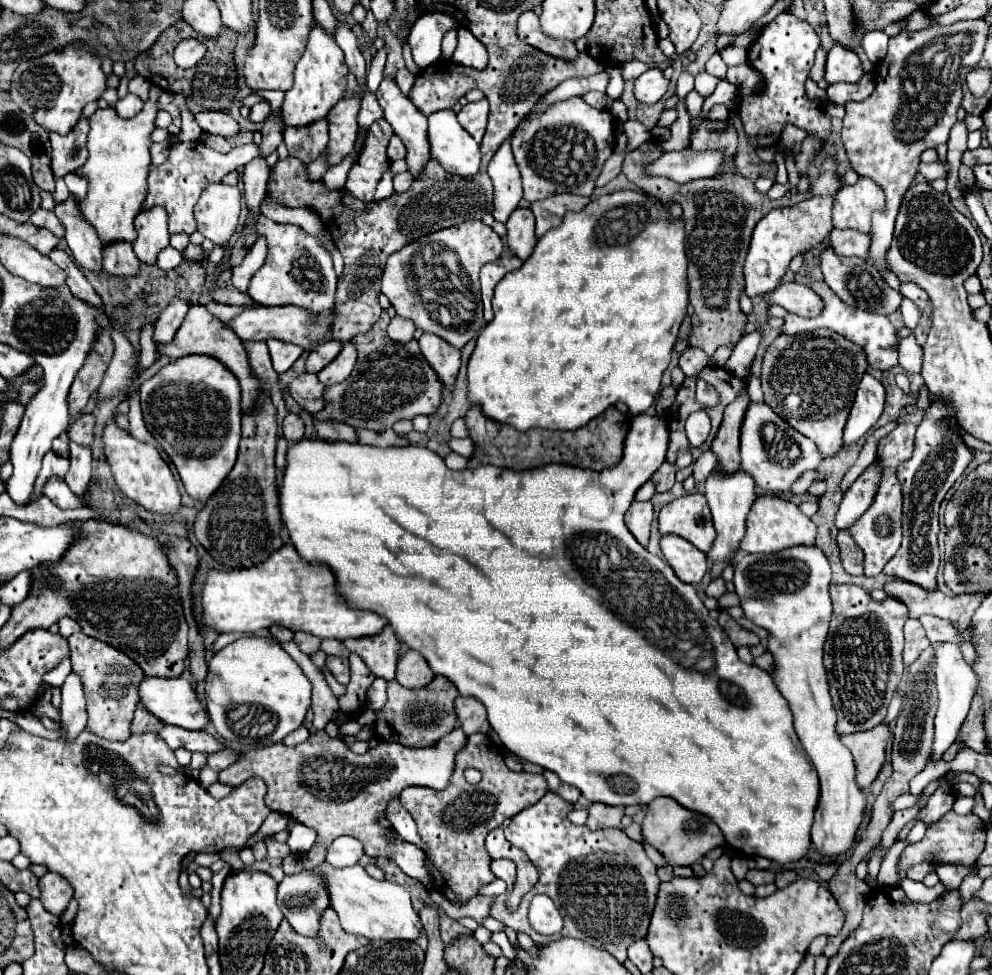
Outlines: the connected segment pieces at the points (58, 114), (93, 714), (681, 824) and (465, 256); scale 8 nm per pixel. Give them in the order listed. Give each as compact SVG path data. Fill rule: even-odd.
M79 43L79 47L71 45L63 51L21 63L13 73L11 99L19 105L19 109L31 115L43 129L67 135L79 121L81 109L103 95L103 91L107 89L105 81L107 77L101 69L101 63L97 63L97 57L93 57Z
M75 633L69 637L69 649L71 649L71 663L73 671L81 677L85 685L85 697L87 697L87 711L89 721L87 729L95 735L111 741L125 741L131 731L133 711L137 707L137 685L143 681L141 667L123 655L121 651L113 649L111 645L97 641L93 637L87 637L85 633Z
M657 797L647 805L647 813L641 823L641 833L643 841L653 845L667 859L669 867L689 867L711 849L725 845L721 829L709 817L683 809L677 801L669 797Z
M465 221L461 225L441 229L437 233L431 233L431 235L425 235L425 237L413 241L411 245L403 247L401 251L397 251L389 257L385 271L383 271L383 279L381 279L383 295L391 301L391 305L395 307L399 317L411 319L415 323L415 327L421 329L423 333L433 333L461 351L465 347L465 343L471 339L477 339L477 335L483 329L479 271L483 265L497 261L501 251L503 251L503 243L501 243L499 235L491 227L483 225L481 221ZM441 309L451 311L451 325L441 325Z

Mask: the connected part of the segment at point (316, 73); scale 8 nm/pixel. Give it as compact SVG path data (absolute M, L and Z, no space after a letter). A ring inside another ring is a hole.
M319 25L311 29L307 49L295 67L295 83L291 91L285 93L283 101L283 123L287 127L307 127L319 119L325 119L327 113L347 95L347 65L343 51L331 35L327 35Z

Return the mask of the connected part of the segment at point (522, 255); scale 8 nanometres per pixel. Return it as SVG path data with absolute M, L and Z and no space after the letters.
M517 209L511 213L507 225L507 245L515 257L527 261L535 249L535 219L531 209Z

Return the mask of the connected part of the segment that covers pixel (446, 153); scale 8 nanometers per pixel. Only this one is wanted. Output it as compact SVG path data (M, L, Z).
M453 109L429 115L431 157L441 163L447 173L475 177L481 173L481 151L477 141L459 125Z

